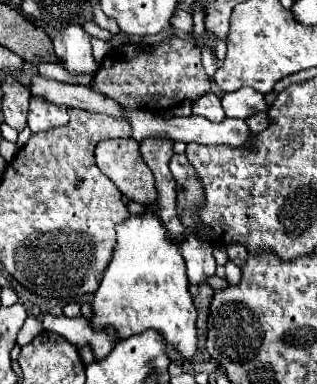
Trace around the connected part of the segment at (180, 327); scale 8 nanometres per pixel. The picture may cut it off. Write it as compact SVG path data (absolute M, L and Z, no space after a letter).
M152 206L118 224L116 236L112 260L92 300L92 326L112 326L118 338L154 328L160 330L164 340L176 346L184 358L192 358L196 354L196 308L188 292L180 244L174 244L174 240L166 236L166 228L162 228L162 220L154 216Z

